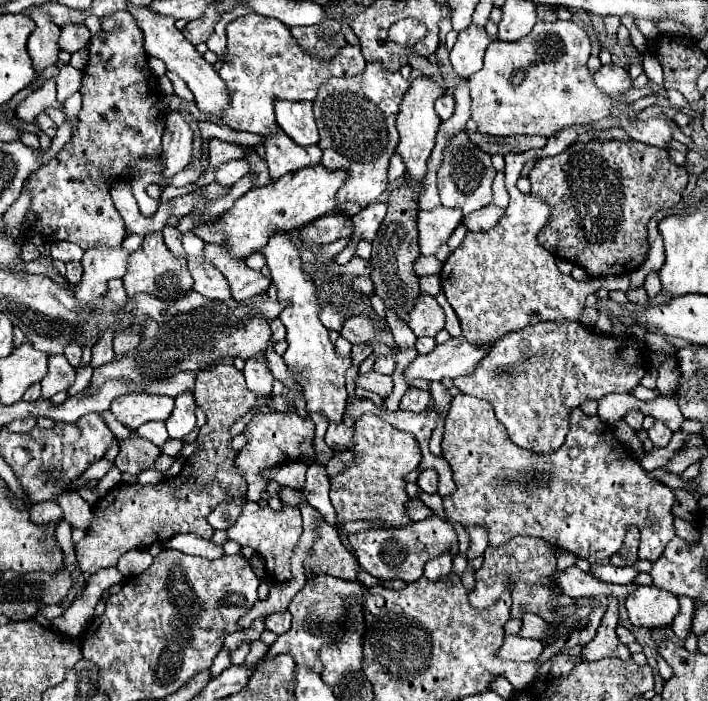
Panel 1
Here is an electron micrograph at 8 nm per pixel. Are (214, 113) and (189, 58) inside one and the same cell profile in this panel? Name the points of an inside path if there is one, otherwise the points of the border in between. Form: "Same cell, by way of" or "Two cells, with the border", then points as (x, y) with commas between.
Same cell, by way of (207, 86)

